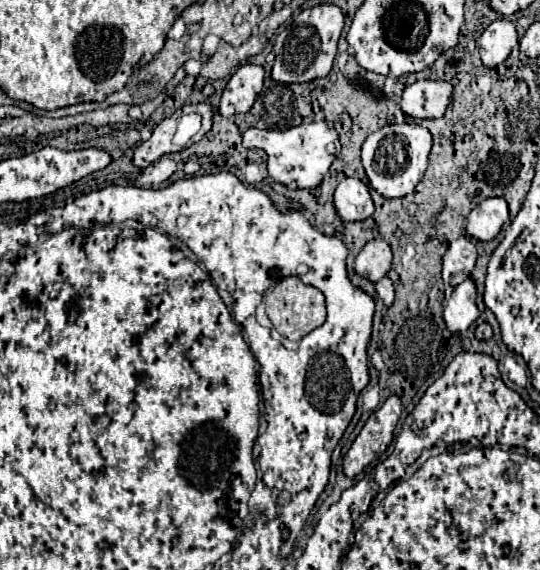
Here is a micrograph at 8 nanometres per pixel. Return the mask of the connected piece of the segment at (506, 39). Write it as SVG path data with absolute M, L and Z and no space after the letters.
M500 18L492 22L478 40L482 64L486 68L496 68L500 62L504 62L510 56L510 50L516 44L518 44L518 34L512 20Z

